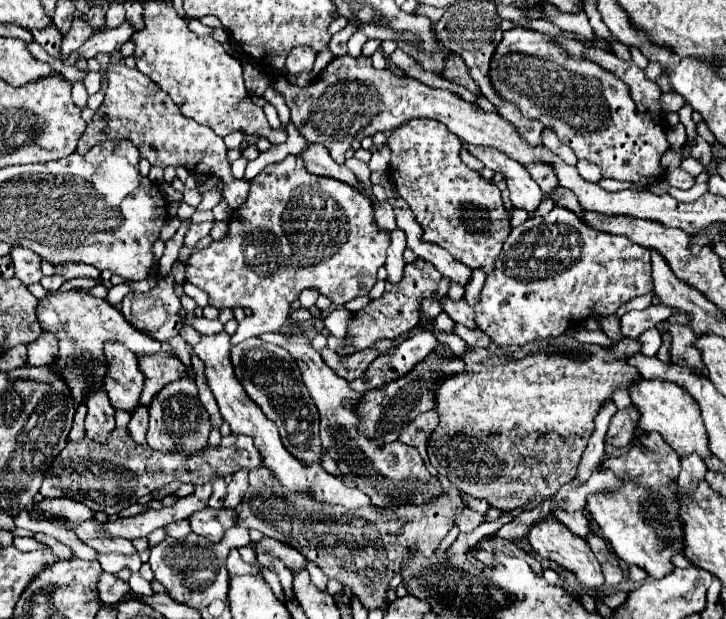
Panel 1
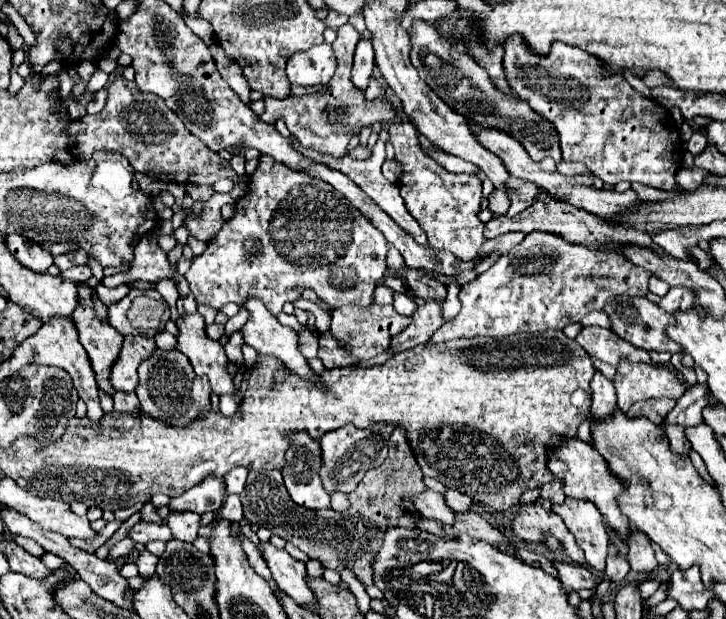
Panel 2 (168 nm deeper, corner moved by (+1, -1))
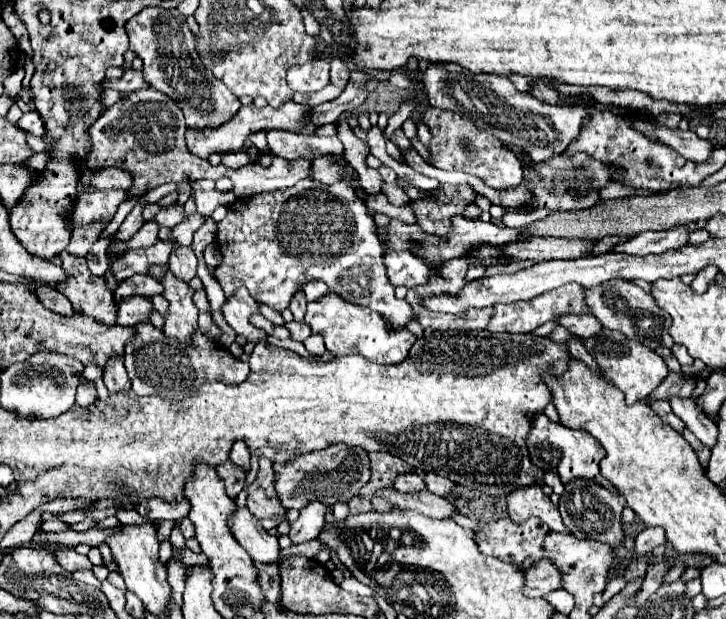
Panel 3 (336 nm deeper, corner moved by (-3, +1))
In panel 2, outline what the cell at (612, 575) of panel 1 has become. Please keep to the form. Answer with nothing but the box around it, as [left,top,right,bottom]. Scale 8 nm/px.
[553,498,609,572]

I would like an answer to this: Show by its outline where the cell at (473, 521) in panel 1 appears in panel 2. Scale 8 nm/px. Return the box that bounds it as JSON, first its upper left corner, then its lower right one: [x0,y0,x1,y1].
[413,490,457,524]

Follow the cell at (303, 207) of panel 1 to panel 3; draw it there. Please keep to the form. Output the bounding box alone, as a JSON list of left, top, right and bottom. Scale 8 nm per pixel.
[215,178,415,328]

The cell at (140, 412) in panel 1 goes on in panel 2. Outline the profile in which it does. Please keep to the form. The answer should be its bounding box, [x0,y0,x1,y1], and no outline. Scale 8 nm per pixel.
[113,392,139,412]

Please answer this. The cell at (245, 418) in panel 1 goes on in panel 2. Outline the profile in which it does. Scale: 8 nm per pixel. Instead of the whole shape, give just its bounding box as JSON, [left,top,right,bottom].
[177,316,239,396]

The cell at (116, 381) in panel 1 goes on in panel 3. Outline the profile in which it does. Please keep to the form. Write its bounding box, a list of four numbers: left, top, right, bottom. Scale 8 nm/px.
[57,250,117,326]

